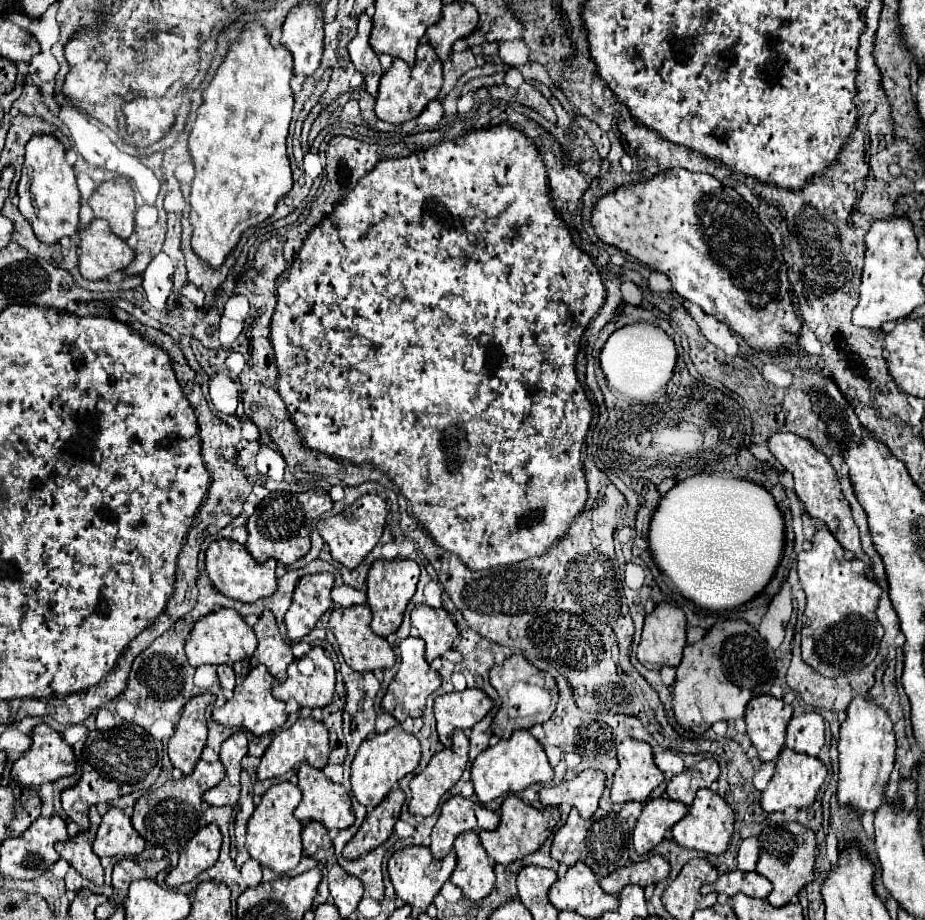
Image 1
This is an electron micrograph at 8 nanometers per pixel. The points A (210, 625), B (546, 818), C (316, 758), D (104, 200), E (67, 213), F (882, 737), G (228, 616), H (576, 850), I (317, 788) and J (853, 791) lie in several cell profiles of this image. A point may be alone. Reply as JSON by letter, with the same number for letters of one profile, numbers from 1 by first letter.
{"A":1,"B":2,"C":3,"D":4,"E":5,"F":6,"G":1,"H":7,"I":8,"J":6}

